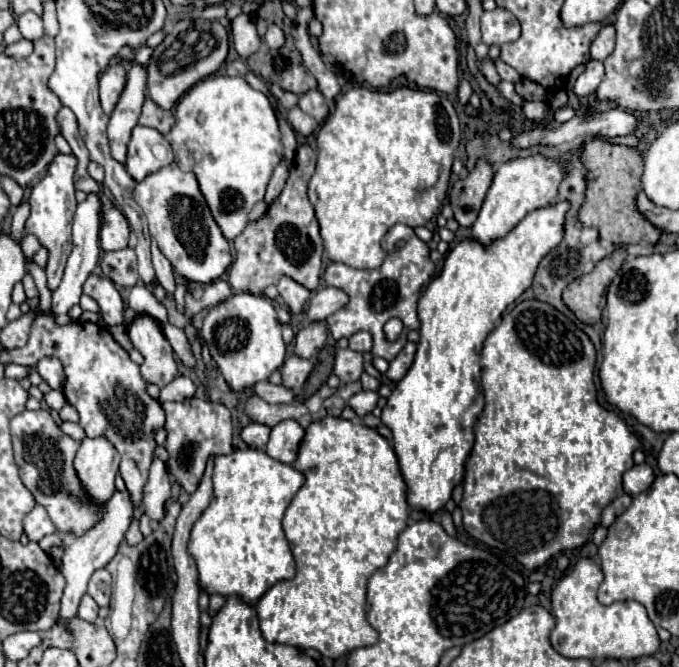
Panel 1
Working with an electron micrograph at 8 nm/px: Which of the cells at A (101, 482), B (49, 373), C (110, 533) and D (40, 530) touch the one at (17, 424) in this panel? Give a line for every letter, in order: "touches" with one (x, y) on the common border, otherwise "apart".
A: touches (80, 481)
B: apart
C: touches (90, 527)
D: touches (49, 516)

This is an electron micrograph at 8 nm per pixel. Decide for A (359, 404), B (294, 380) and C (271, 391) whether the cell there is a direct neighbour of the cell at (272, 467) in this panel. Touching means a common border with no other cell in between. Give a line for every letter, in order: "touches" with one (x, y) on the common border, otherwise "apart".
A: apart
B: apart
C: apart

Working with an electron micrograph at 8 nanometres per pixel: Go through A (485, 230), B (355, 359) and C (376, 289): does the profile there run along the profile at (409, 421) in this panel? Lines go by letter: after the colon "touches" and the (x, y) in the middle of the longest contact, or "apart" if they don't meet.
A: touches (510, 229)
B: apart
C: touches (417, 310)

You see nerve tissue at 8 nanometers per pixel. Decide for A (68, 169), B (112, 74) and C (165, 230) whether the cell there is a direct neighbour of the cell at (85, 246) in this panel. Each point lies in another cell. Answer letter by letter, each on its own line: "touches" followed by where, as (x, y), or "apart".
A: touches (71, 250)
B: apart
C: apart

